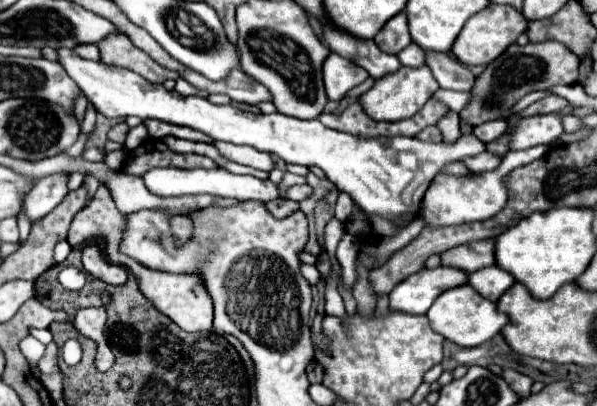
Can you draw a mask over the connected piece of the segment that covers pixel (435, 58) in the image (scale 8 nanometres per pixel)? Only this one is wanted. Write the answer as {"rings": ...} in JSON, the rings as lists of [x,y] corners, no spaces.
{"rings":[[[427,52],[427,66],[431,68],[439,86],[445,90],[469,92],[473,86],[475,76],[471,74],[471,70],[449,54],[429,54]]]}

